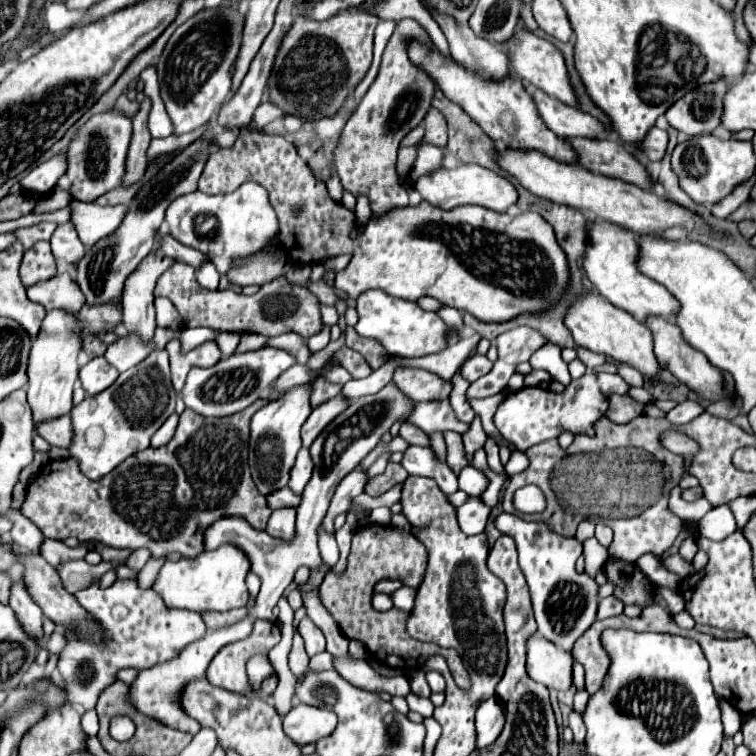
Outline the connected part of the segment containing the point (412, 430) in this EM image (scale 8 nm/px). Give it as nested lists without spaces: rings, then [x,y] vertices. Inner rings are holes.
[[[403,423],[403,425],[401,425],[399,437],[403,437],[409,445],[421,445],[421,447],[427,447],[427,445],[429,445],[427,433],[423,433],[419,427],[415,427],[415,425],[411,425],[411,423]]]

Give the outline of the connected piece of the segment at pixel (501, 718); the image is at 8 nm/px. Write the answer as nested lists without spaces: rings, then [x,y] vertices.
[[[497,697],[483,701],[477,709],[477,719],[475,719],[477,747],[481,749],[481,747],[491,745],[501,735],[503,725],[505,725],[505,713]]]

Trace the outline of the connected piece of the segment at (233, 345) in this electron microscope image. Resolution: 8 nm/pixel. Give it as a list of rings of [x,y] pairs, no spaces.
[[[223,333],[215,339],[215,342],[219,345],[223,357],[228,357],[235,352],[239,342],[239,335],[237,333]]]

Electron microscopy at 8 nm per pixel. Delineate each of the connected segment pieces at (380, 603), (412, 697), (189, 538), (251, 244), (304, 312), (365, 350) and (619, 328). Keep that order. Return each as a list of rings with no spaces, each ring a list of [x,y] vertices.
[[[375,593],[373,595],[373,609],[375,611],[387,611],[391,607],[393,607],[393,603],[391,603],[389,595],[385,595],[385,593]]]
[[[409,693],[407,697],[407,703],[409,703],[409,709],[423,715],[423,717],[431,717],[433,715],[433,703],[431,699],[425,699],[425,697],[419,697],[415,693]]]
[[[259,399],[259,401],[255,401],[255,405],[249,405],[249,407],[243,409],[241,413],[235,413],[235,415],[231,415],[231,417],[219,417],[219,419],[217,419],[217,417],[201,417],[201,415],[197,415],[195,411],[185,409],[185,411],[181,413],[181,417],[179,417],[179,427],[177,427],[177,431],[175,431],[175,437],[173,437],[167,445],[163,445],[163,447],[159,447],[159,449],[149,447],[149,449],[143,449],[143,451],[139,451],[139,453],[127,457],[119,467],[115,467],[109,475],[105,475],[105,477],[99,479],[99,481],[89,481],[87,477],[83,477],[81,471],[79,471],[79,467],[77,467],[77,463],[75,463],[73,459],[49,461],[49,463],[37,473],[35,481],[27,487],[27,495],[25,495],[25,501],[23,501],[23,505],[21,505],[23,515],[25,515],[27,519],[31,519],[31,521],[41,529],[41,533],[43,533],[45,537],[61,539],[61,541],[63,541],[63,539],[69,539],[69,537],[75,537],[75,539],[79,539],[79,541],[99,541],[99,543],[109,545],[109,547],[115,547],[115,549],[131,549],[131,551],[145,547],[145,549],[151,551],[151,557],[155,557],[155,559],[167,557],[167,555],[173,553],[173,551],[177,551],[177,553],[181,553],[183,557],[189,557],[189,559],[201,555],[201,553],[205,551],[205,531],[207,531],[207,527],[213,525],[215,521],[223,519],[223,517],[243,517],[243,519],[247,519],[255,529],[263,531],[263,529],[267,527],[271,509],[267,507],[265,497],[255,489],[255,483],[253,483],[251,471],[249,471],[249,463],[247,463],[247,451],[249,451],[249,447],[247,447],[247,443],[249,443],[249,421],[251,421],[253,413],[263,407],[263,403],[267,403],[267,401],[265,401],[265,399]]]
[[[251,183],[241,185],[237,191],[233,191],[229,195],[205,195],[201,191],[195,191],[195,193],[187,193],[183,197],[177,197],[167,207],[165,221],[169,225],[169,233],[179,243],[193,247],[201,253],[207,253],[211,257],[211,261],[215,261],[215,265],[221,273],[225,273],[229,269],[233,257],[247,257],[267,245],[275,245],[275,235],[279,233],[277,215],[275,215],[275,209],[271,209],[271,201],[267,197],[267,191],[261,185],[251,185]]]
[[[173,263],[157,281],[155,297],[167,297],[177,307],[179,315],[183,317],[185,327],[211,327],[211,329],[223,329],[223,331],[251,331],[261,335],[281,335],[295,331],[303,337],[311,337],[323,329],[321,321],[321,303],[319,299],[301,285],[289,283],[287,277],[277,277],[261,289],[247,297],[241,293],[235,293],[231,289],[227,291],[209,291],[203,289],[195,281],[195,269],[187,263]]]
[[[353,327],[345,329],[345,345],[349,349],[355,349],[363,355],[363,359],[369,363],[371,369],[379,369],[389,357],[387,351],[383,349],[383,345],[379,345],[379,341],[371,341],[371,339],[363,339],[359,337],[359,333],[355,333]]]
[[[589,291],[585,297],[577,299],[575,307],[571,307],[569,313],[565,315],[565,325],[573,333],[573,339],[577,345],[587,347],[595,353],[603,353],[603,355],[615,359],[617,363],[629,365],[647,379],[661,381],[663,367],[659,365],[659,361],[655,357],[651,331],[645,327],[645,323],[635,321],[627,311],[611,305],[609,301],[599,297],[595,291]]]

